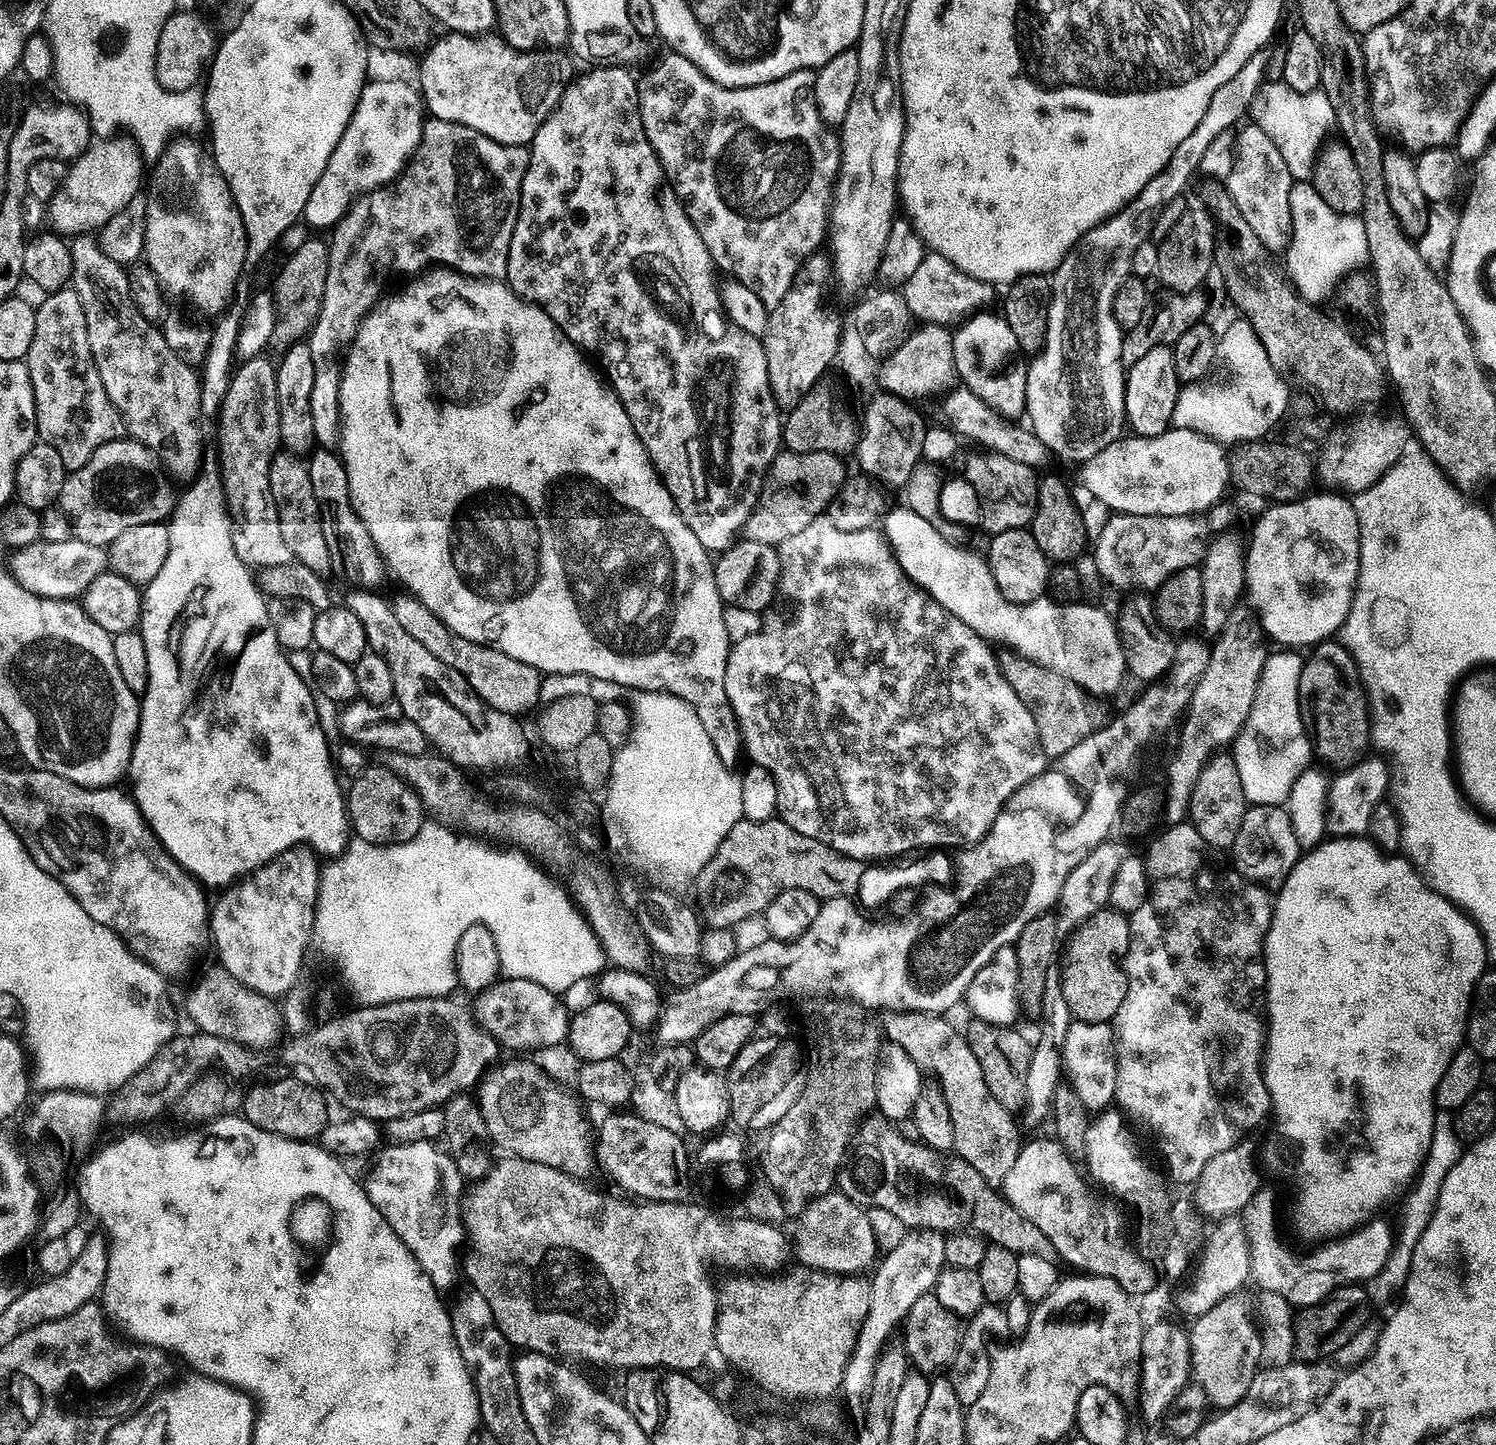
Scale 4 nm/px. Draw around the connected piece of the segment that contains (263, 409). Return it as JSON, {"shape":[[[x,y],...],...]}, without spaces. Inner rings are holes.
{"shape":[[[261,354],[249,360],[240,360],[235,365],[226,398],[222,398],[218,419],[215,421],[215,451],[220,462],[228,517],[232,523],[234,550],[244,565],[253,570],[293,563],[290,546],[282,542],[282,530],[278,530],[278,514],[270,498],[268,462],[280,444],[280,427],[276,365],[266,357]]]}

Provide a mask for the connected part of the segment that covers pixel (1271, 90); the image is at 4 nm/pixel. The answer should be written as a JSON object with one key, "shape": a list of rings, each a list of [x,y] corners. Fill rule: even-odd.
{"shape":[[[1265,82],[1260,85],[1252,99],[1250,120],[1262,129],[1270,142],[1274,142],[1287,175],[1293,181],[1300,180],[1296,182],[1311,181],[1317,157],[1322,151],[1320,143],[1327,138],[1328,131],[1333,131],[1336,123],[1330,98],[1326,98],[1326,94],[1319,90],[1295,92],[1282,82]]]}

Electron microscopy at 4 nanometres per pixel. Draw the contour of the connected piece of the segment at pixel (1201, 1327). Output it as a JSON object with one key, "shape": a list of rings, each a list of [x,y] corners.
{"shape":[[[1243,1291],[1222,1298],[1206,1314],[1191,1321],[1187,1329],[1192,1359],[1191,1379],[1201,1384],[1209,1401],[1217,1409],[1234,1406],[1250,1390],[1256,1373],[1261,1367],[1262,1342],[1257,1317],[1252,1304]]]}

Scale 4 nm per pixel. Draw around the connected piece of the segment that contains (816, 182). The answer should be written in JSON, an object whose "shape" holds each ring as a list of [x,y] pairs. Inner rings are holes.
{"shape":[[[669,51],[649,72],[639,73],[636,81],[638,90],[638,106],[642,114],[642,126],[646,130],[646,138],[650,138],[650,146],[656,151],[660,165],[664,171],[664,177],[668,179],[668,185],[676,192],[676,196],[683,204],[690,222],[694,222],[694,230],[698,230],[698,238],[706,246],[713,265],[721,273],[729,272],[731,279],[737,280],[758,294],[762,302],[774,309],[782,298],[786,298],[786,290],[790,290],[792,280],[796,277],[796,271],[800,264],[814,252],[826,238],[828,217],[832,206],[832,190],[836,187],[836,176],[840,172],[840,137],[818,114],[816,99],[814,98],[814,82],[816,72],[811,68],[794,70],[786,74],[786,78],[778,78],[774,82],[762,82],[758,86],[746,86],[745,88],[727,88],[718,82],[714,82],[694,62]]]}

